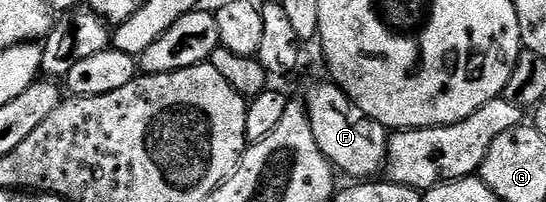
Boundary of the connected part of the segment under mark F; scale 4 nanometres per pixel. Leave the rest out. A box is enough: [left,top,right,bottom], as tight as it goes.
[307,81,390,181]

